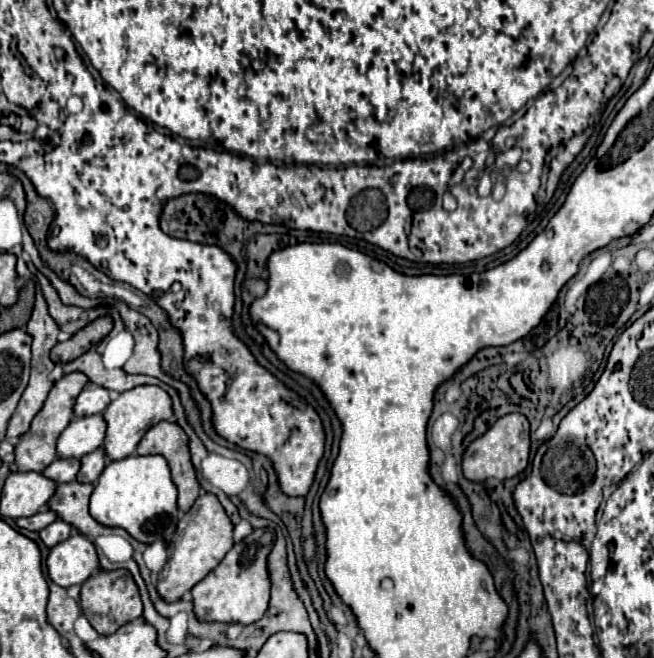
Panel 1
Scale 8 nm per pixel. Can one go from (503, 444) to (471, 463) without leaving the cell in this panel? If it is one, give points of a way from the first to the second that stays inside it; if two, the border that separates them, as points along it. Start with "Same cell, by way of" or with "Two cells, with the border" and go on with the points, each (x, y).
Same cell, by way of (487, 456)

